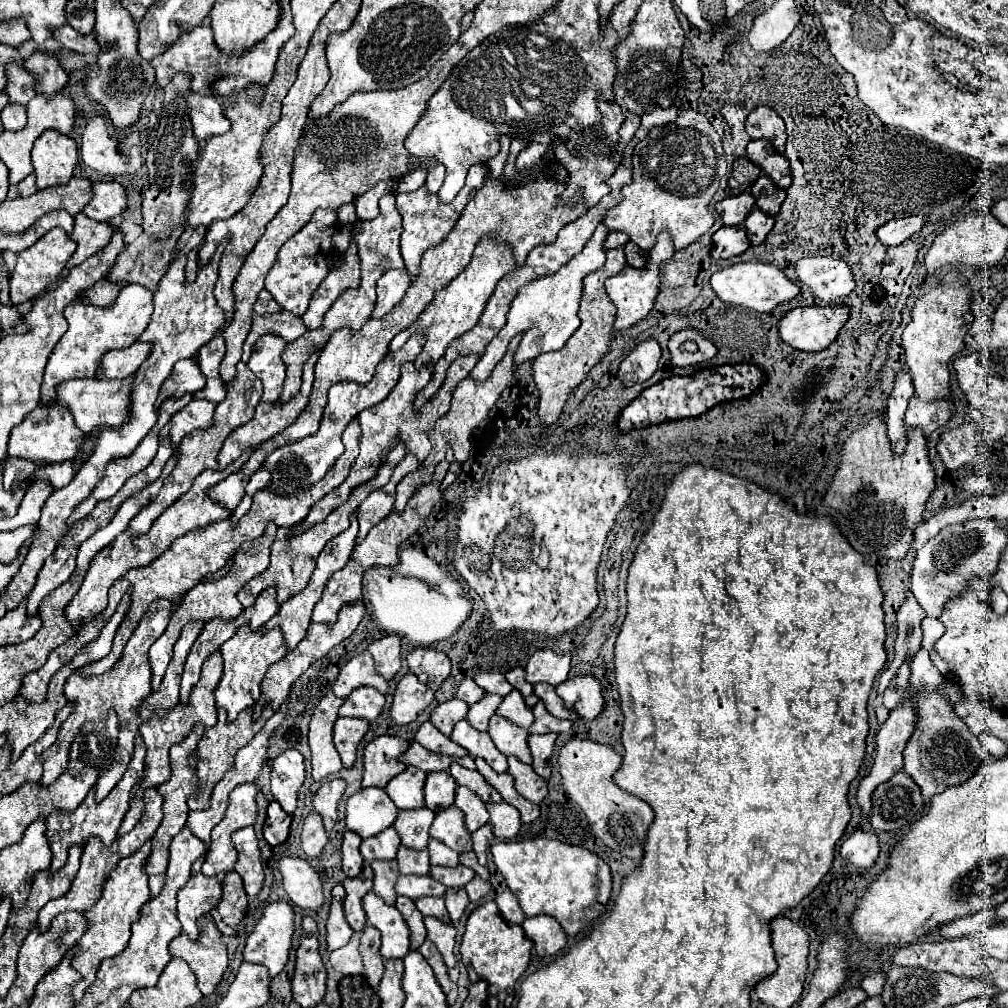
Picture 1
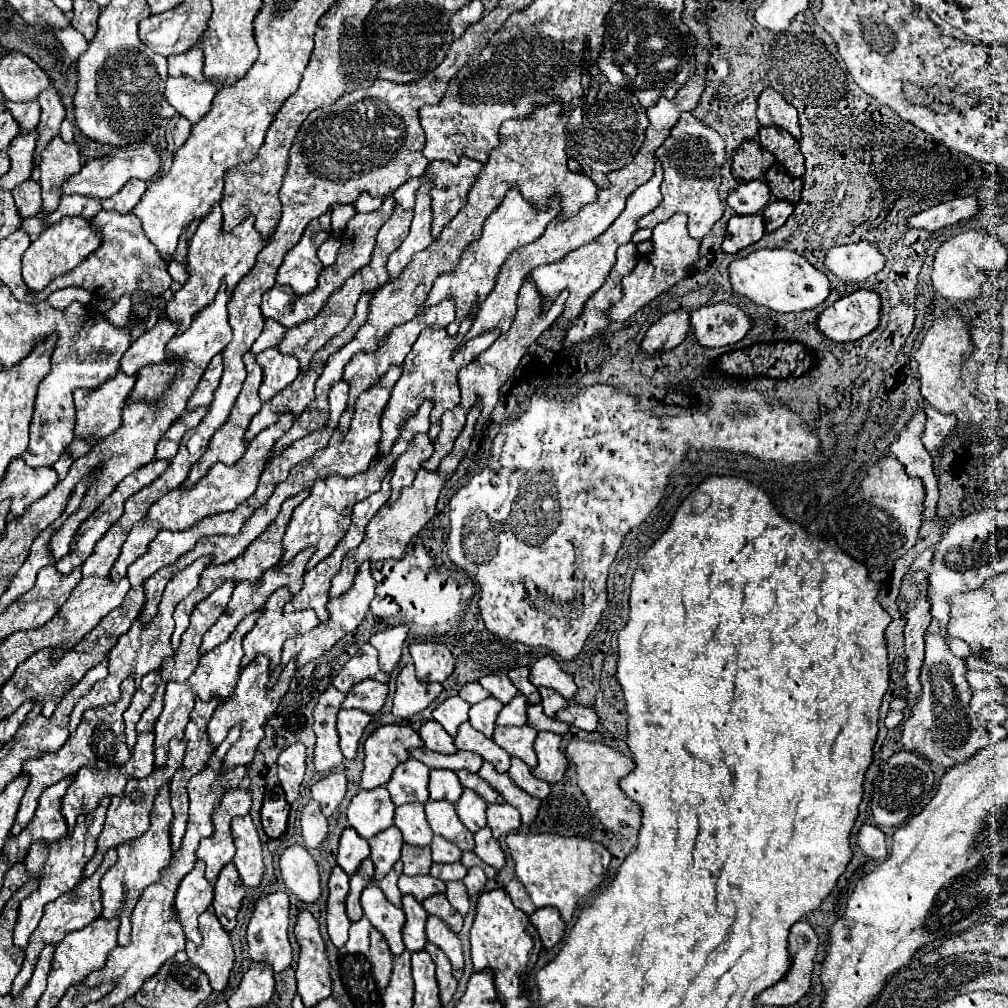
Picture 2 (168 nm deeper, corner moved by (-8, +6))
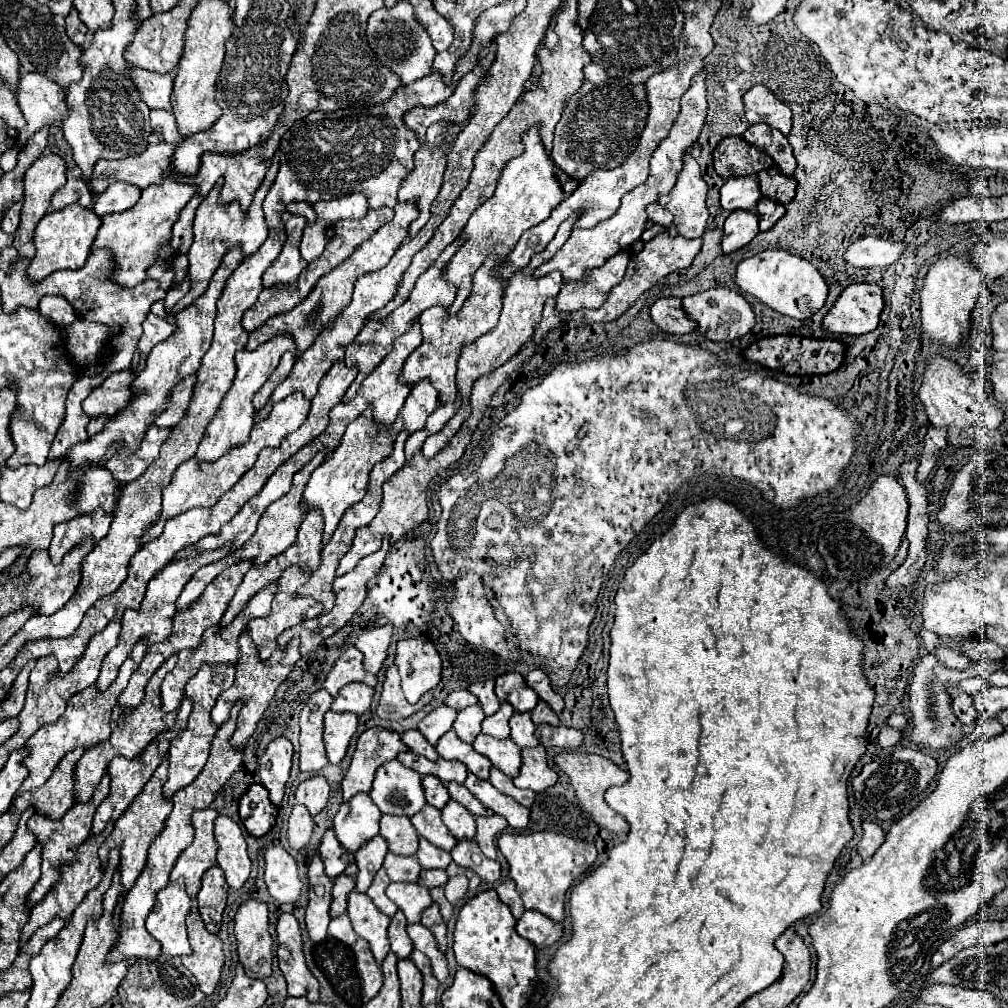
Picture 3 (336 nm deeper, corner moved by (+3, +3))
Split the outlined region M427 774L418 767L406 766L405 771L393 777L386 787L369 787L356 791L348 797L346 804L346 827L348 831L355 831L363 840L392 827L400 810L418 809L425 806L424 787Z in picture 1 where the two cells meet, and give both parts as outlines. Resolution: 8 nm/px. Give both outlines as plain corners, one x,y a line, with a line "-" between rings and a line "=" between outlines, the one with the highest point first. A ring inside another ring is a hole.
406,766
405,771
393,777
384,788
399,810
418,809
425,806
425,780
427,774
421,769
=
362,788
348,797
346,827
365,840
392,827
399,811
385,788

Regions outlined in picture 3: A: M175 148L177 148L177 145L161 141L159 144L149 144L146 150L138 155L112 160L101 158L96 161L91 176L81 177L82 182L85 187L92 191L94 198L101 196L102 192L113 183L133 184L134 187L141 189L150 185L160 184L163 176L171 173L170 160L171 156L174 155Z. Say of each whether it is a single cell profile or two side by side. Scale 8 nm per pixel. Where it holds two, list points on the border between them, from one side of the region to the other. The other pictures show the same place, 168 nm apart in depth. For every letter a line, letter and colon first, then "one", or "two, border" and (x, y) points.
A: one

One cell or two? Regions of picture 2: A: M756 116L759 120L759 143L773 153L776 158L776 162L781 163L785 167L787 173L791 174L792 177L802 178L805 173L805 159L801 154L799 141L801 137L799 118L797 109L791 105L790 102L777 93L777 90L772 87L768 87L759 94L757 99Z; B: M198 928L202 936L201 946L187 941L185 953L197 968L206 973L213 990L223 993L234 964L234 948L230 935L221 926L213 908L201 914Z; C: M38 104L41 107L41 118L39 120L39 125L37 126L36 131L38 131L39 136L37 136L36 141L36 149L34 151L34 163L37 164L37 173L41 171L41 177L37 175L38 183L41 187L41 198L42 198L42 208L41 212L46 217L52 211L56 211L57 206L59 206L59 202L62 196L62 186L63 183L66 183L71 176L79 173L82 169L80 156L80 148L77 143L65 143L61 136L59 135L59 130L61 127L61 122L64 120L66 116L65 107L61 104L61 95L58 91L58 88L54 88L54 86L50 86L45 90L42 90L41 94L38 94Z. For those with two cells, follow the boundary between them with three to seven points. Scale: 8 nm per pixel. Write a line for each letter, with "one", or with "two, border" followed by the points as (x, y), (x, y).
A: two, border (761, 126), (770, 124), (780, 126), (797, 139)
B: one
C: two, border (58, 135), (44, 147), (37, 164)

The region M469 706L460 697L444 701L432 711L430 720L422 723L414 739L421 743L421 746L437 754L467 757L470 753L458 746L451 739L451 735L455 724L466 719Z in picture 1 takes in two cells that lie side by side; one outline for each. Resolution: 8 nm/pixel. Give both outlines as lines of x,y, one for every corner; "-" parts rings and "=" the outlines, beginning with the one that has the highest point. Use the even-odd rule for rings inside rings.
452,697
448,701
444,701
438,705
433,713
431,713
431,723
443,733
443,735
451,736
455,724
466,719
469,704
460,697
=
431,720
425,721
419,727
419,731
414,736
414,739
421,743
421,746
437,754
452,755
457,757
467,757
470,753
465,748
458,746
451,736
446,736
431,723

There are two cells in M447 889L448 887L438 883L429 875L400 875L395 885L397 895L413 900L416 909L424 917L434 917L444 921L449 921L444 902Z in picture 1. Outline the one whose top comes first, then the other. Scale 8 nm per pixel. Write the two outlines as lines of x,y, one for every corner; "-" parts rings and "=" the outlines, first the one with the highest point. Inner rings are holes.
400,875
395,885
398,896
404,896
414,902
421,897
441,897
444,898
448,887
435,881
429,875
=
433,896
421,897
415,901
415,906
424,917
434,917
440,920
449,921
444,898

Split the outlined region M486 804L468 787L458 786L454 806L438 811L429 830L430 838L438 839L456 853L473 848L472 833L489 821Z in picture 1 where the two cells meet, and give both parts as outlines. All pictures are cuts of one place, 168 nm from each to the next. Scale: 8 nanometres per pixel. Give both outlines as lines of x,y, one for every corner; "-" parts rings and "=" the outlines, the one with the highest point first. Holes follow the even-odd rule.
457,787
454,806
461,809
462,814
465,815
465,825
471,834
489,821
486,804
468,787
=
456,806
438,811
429,830
430,838
438,839
456,853
473,848
472,834
465,825
465,815

